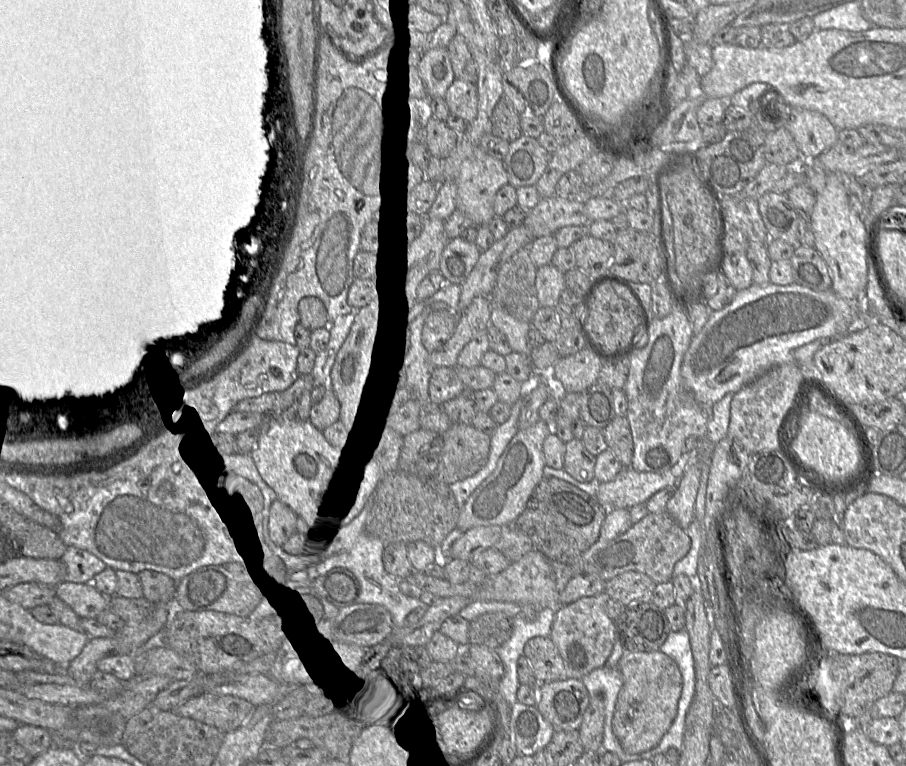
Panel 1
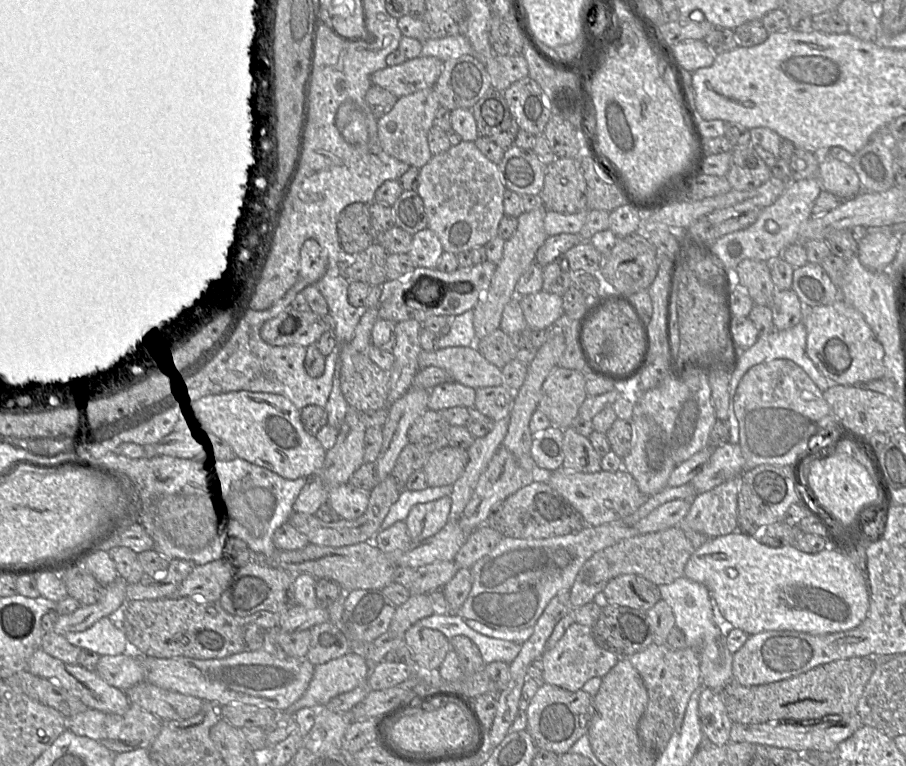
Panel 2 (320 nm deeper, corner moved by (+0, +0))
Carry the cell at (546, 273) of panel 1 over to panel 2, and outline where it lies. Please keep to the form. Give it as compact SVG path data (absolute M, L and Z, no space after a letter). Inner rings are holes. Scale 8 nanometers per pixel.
M544 290L519 297L519 303L529 329L546 330L564 314L562 297Z

